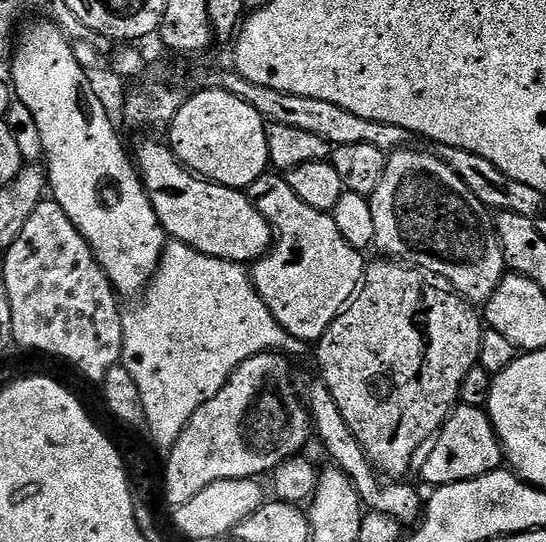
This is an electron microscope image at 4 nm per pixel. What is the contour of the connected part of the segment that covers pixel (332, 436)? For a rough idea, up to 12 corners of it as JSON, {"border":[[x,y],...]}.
{"border":[[321,381],[305,391],[313,431],[364,508],[420,522],[424,496],[384,481]]}

